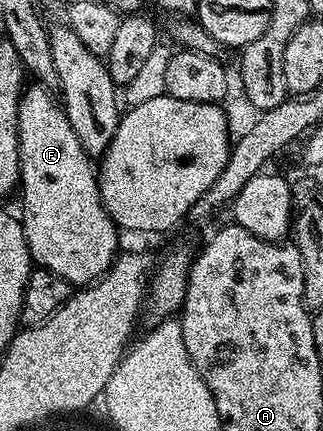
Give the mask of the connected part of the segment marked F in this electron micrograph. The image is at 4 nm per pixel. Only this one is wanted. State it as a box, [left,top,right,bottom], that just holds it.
[17,84,119,288]

